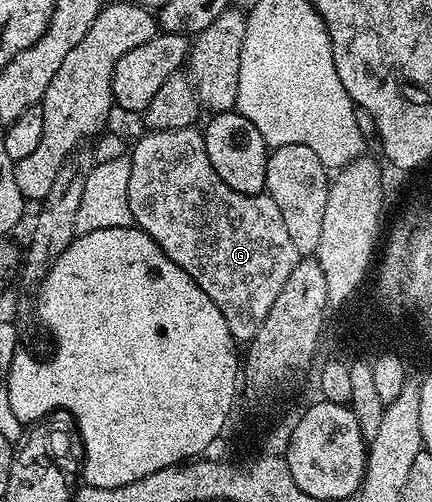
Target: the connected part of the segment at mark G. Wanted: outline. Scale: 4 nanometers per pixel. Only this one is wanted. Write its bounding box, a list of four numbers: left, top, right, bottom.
[127,128,299,343]

